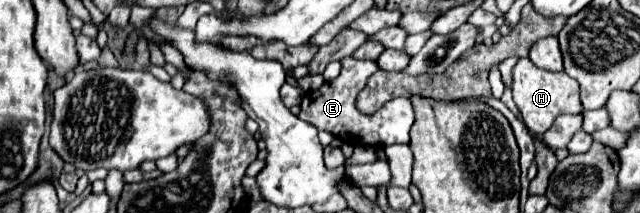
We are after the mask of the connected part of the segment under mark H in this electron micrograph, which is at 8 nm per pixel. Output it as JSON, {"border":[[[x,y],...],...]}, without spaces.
{"border":[[[519,58],[519,62],[515,64],[511,90],[513,100],[523,116],[523,122],[537,136],[545,134],[559,114],[579,114],[583,110],[579,102],[579,82],[575,82],[565,72],[541,70],[529,58]]]}

